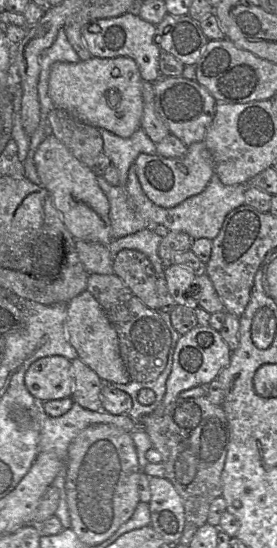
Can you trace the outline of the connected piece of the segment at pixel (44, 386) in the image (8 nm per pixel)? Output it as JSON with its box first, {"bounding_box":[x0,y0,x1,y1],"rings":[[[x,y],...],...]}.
{"bounding_box":[24,356,74,403],"rings":[[[63,356],[37,359],[25,372],[24,385],[42,403],[70,397],[74,388],[71,361]]]}

